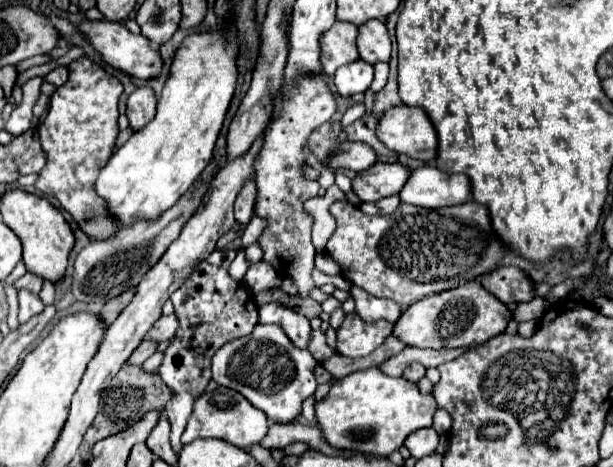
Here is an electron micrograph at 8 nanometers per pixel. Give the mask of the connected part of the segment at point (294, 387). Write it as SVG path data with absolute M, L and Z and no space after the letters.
M257 324L249 336L225 344L213 356L213 380L221 386L241 392L253 406L263 410L271 422L293 422L301 414L303 400L314 394L318 386L314 375L316 364L310 364L310 356L312 355L308 350L295 348L279 326Z

